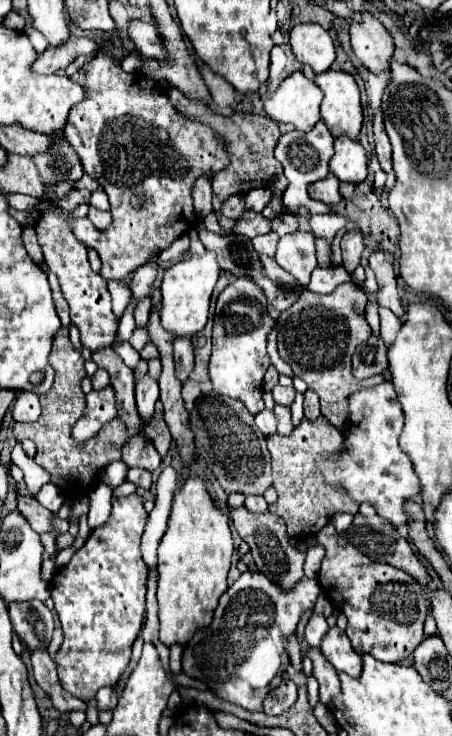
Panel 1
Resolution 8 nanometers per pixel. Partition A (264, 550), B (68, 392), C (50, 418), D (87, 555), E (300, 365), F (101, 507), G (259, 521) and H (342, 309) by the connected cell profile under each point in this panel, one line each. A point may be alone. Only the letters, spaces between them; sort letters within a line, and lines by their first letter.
A G
B C
D
E H
F

